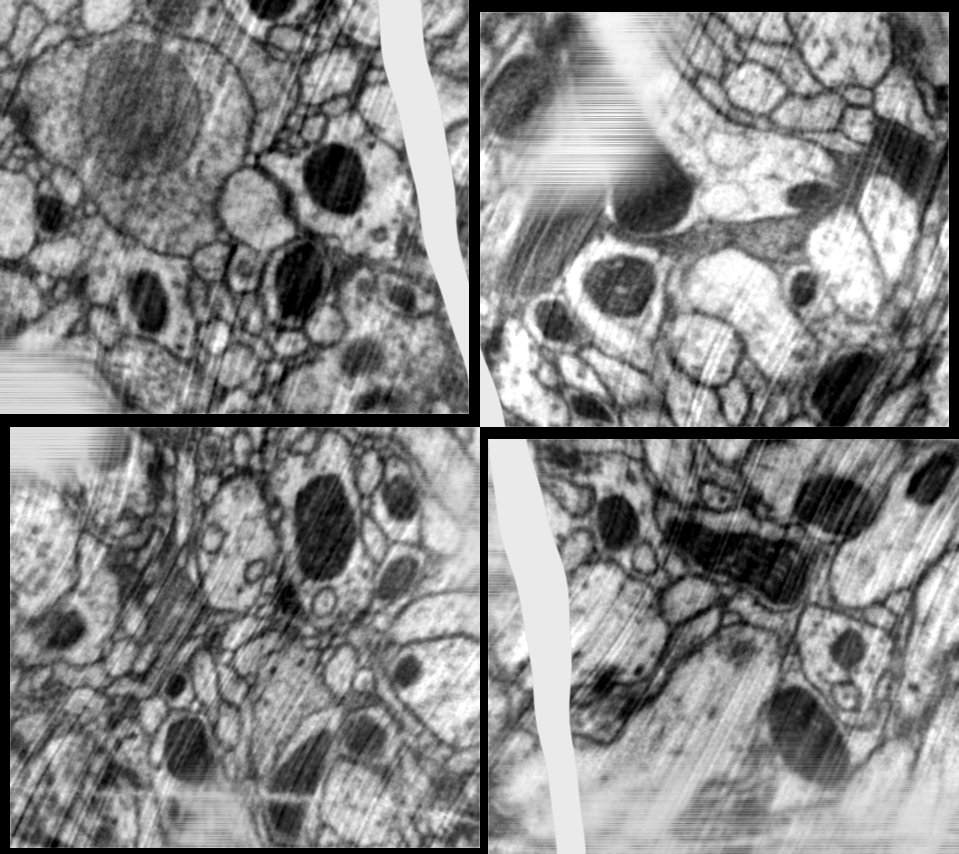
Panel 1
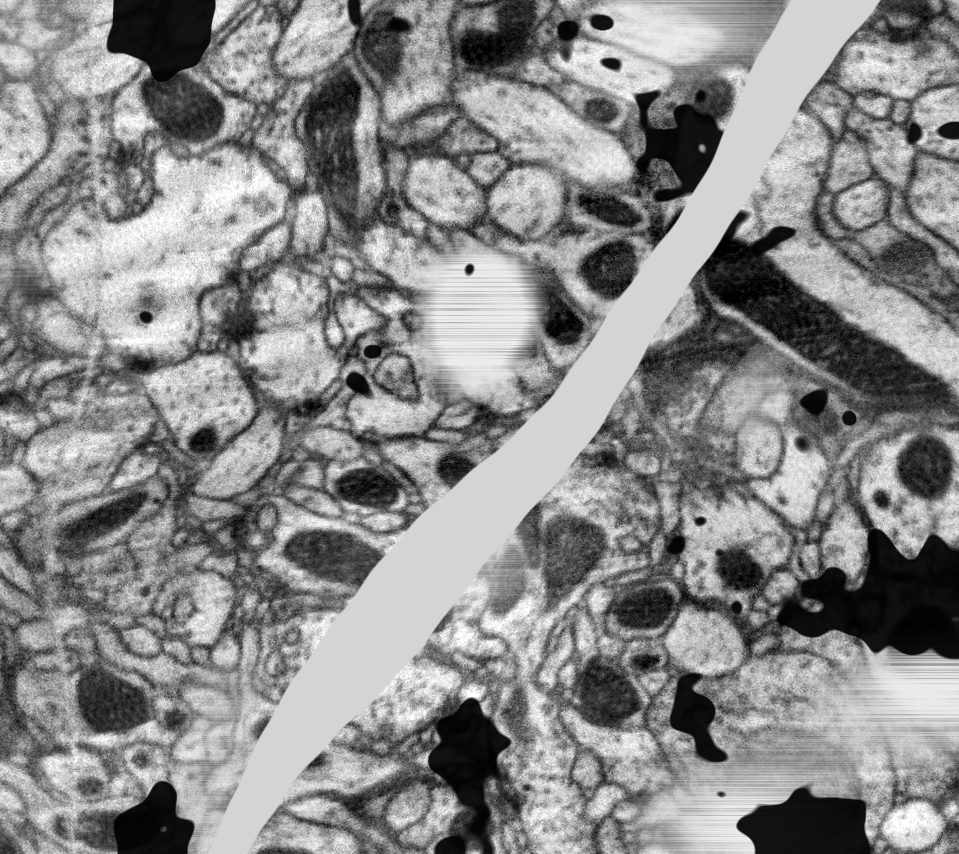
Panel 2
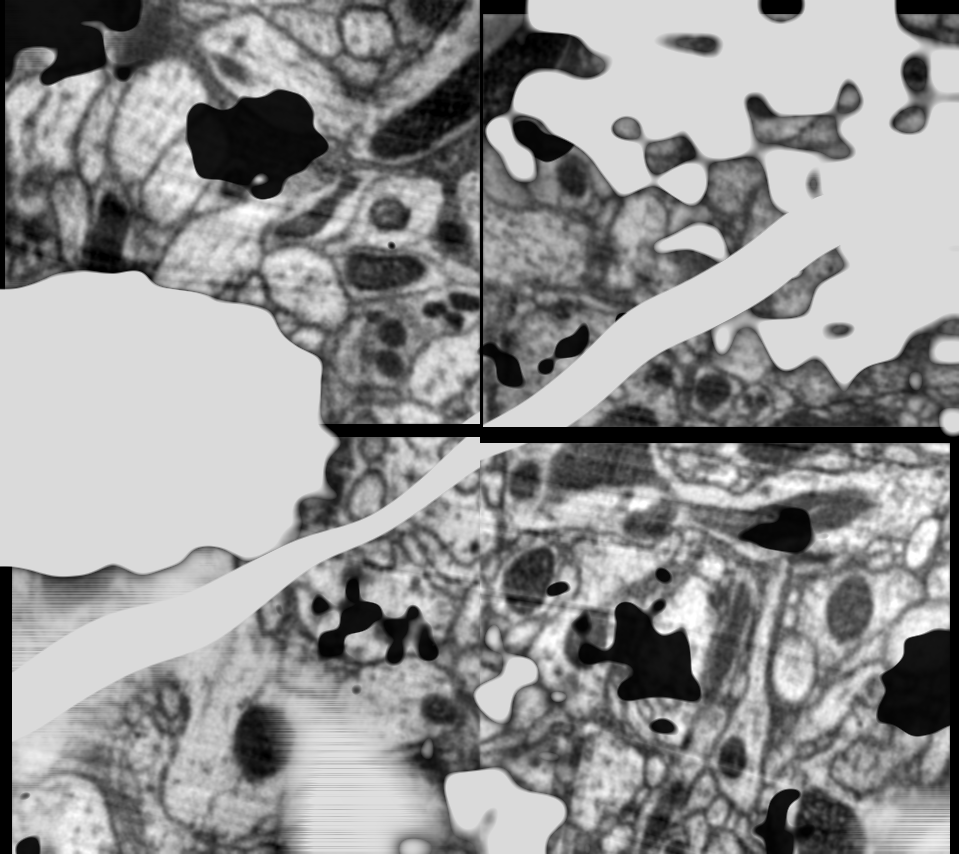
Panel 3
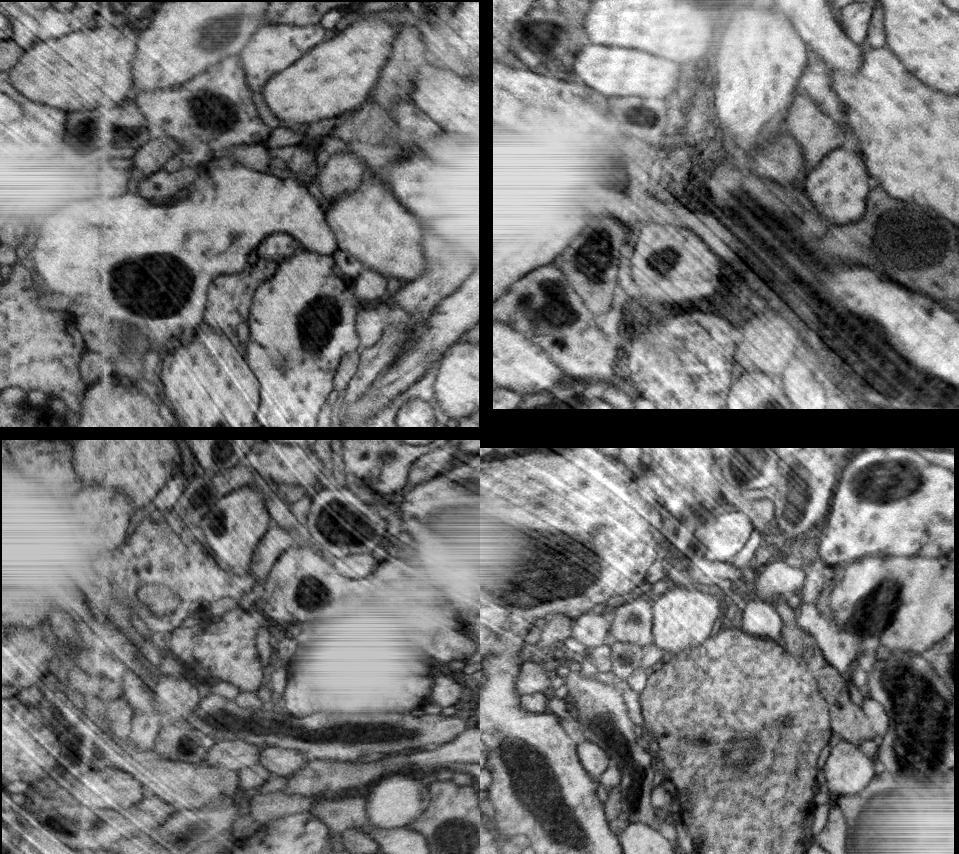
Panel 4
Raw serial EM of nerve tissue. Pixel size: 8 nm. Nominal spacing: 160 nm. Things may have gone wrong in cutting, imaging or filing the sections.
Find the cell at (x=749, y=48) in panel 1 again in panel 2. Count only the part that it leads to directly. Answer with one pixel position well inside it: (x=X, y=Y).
(x=894, y=155)

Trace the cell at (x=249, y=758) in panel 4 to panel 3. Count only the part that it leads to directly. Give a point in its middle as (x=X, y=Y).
(x=699, y=831)

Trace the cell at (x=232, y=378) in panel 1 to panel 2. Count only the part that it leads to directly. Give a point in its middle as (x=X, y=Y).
(x=550, y=672)

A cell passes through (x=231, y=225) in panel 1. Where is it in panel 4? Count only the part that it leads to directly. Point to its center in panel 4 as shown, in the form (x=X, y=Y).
(x=682, y=619)

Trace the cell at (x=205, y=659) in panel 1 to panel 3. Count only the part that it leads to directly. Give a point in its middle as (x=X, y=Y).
(x=705, y=789)

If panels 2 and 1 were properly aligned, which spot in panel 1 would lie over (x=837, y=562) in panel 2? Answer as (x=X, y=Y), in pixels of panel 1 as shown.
(x=337, y=78)

